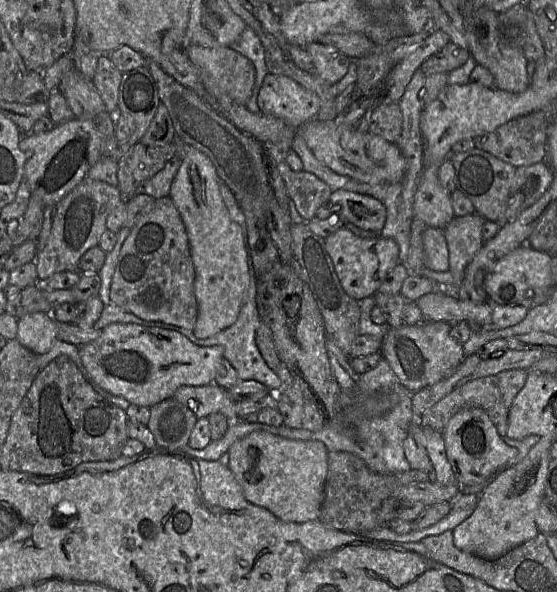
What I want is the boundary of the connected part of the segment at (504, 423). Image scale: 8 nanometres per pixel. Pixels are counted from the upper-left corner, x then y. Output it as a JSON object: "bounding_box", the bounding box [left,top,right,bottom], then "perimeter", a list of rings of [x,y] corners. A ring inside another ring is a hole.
{"bounding_box":[417,369,528,438],"perimeter":[[[511,369],[495,375],[481,377],[465,383],[440,399],[433,406],[425,410],[417,419],[421,427],[430,427],[442,433],[449,420],[459,410],[469,407],[483,409],[495,425],[498,434],[503,438],[507,434],[509,410],[513,400],[524,387],[528,370]]]}

